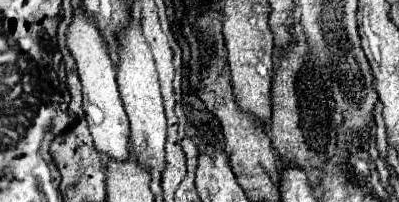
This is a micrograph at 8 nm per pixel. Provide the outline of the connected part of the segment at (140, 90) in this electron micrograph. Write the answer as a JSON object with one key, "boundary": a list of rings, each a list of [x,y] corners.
{"boundary":[[[137,18],[127,22],[123,32],[119,30],[119,64],[117,64],[117,84],[123,100],[123,108],[127,112],[131,124],[131,140],[137,154],[139,164],[147,170],[163,170],[165,168],[165,142],[167,142],[167,122],[163,114],[163,100],[159,92],[159,80],[153,64],[153,56],[149,44],[141,32],[141,24]]]}

